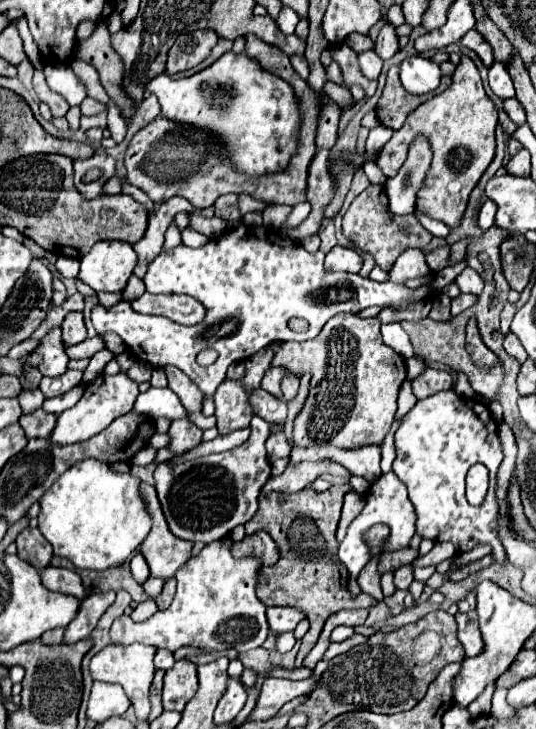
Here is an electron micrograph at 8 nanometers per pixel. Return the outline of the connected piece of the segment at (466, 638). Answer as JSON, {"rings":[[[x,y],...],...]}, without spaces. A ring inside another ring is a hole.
{"rings":[[[469,611],[469,613],[457,613],[457,625],[459,625],[459,641],[465,647],[465,655],[473,657],[479,655],[483,641],[481,641],[481,631],[479,631],[479,623],[477,623],[477,611]]]}

